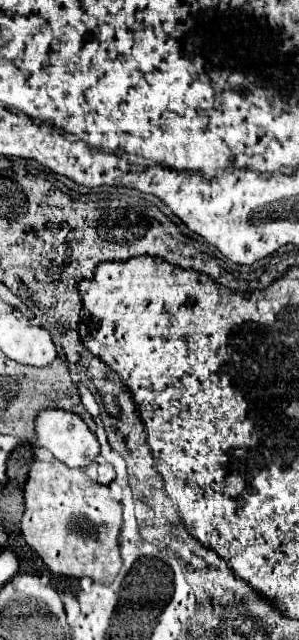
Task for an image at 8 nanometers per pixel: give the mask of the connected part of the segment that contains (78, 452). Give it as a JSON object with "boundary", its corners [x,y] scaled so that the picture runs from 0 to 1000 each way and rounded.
{"boundary":[[[140,639],[114,655],[114,667],[127,680],[127,698],[161,702],[194,720],[221,723],[227,730],[281,733],[334,708],[334,692],[321,680],[294,670],[261,645],[234,645],[214,639]]]}

